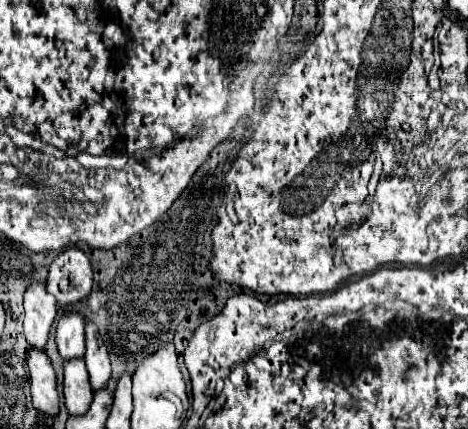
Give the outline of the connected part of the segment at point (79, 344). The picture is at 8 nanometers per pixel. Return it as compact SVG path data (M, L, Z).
M65 315L57 325L57 347L63 361L85 357L85 321L81 315Z

